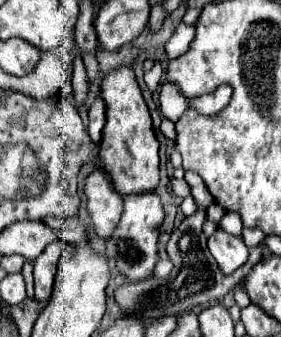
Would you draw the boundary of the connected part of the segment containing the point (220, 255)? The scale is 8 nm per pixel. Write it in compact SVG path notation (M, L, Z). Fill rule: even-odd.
M219 229L215 235L211 235L207 239L207 245L209 245L209 251L215 257L219 269L225 275L231 275L235 269L239 269L247 261L249 249L243 243L243 237L233 237Z

